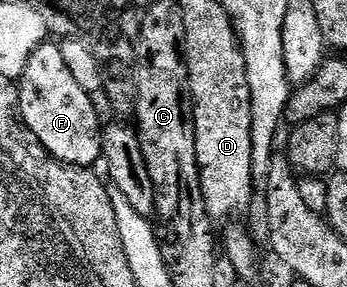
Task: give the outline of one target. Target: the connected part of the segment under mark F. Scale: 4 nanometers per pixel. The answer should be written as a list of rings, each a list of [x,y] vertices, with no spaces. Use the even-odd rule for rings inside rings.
[[[47,40],[31,56],[27,68],[21,73],[19,79],[21,91],[20,121],[26,130],[33,133],[37,145],[43,147],[52,158],[58,158],[66,166],[96,167],[102,161],[101,136],[103,121],[97,115],[97,106],[94,95],[83,92],[79,84],[72,78],[67,63],[63,60],[63,52],[56,41]]]

